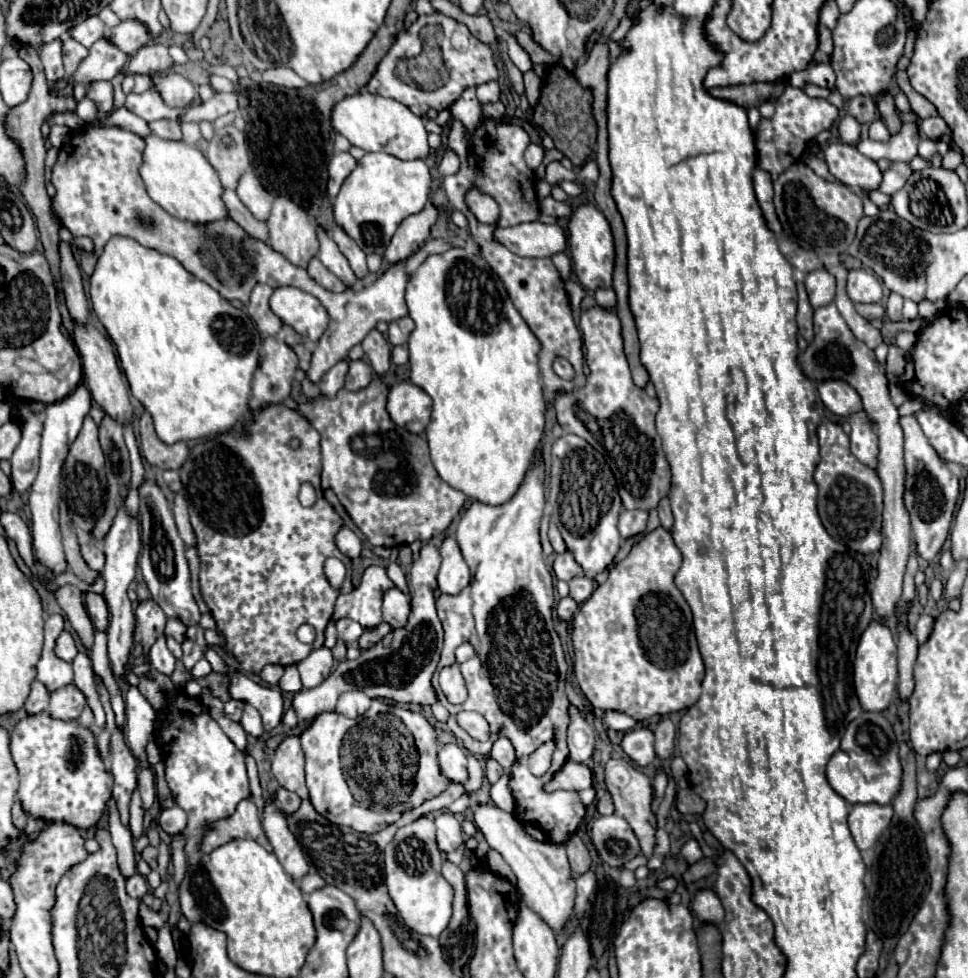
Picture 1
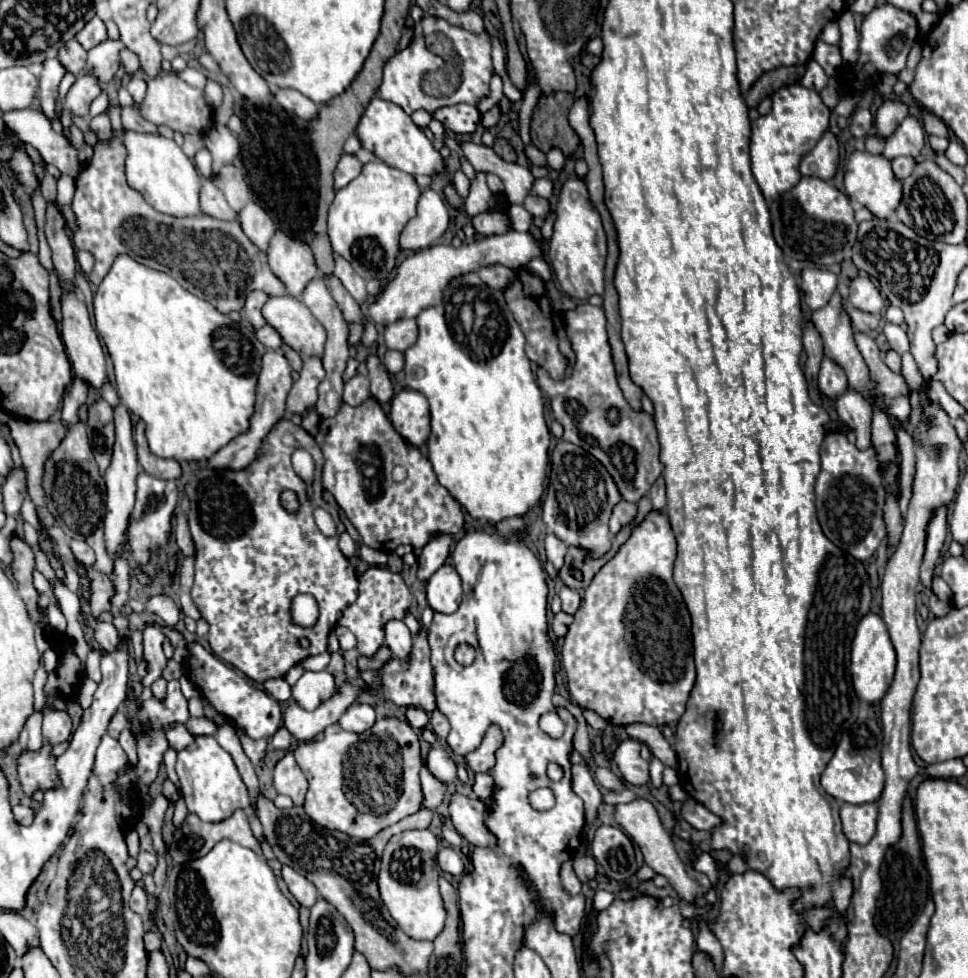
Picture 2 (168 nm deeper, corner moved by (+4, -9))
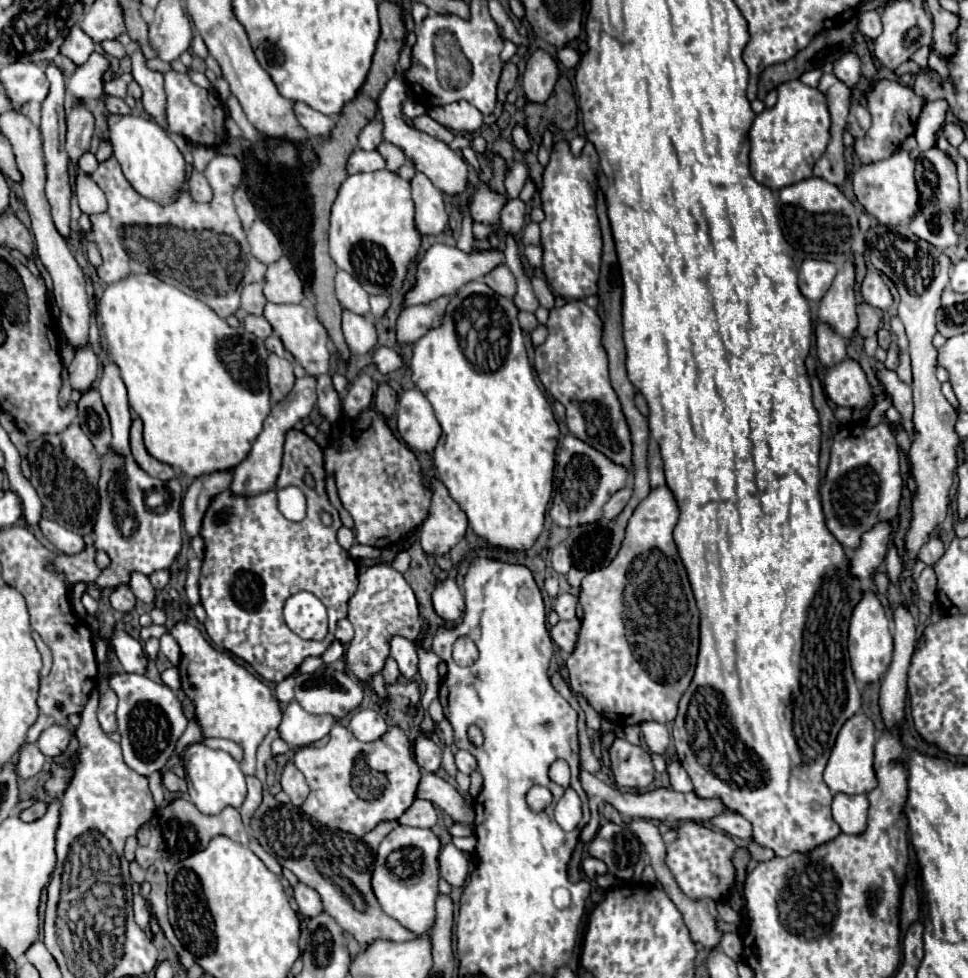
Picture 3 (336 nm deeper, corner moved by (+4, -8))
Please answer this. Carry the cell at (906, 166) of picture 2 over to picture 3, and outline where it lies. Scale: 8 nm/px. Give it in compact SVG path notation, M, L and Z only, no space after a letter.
M937 99L937 101L929 101L925 105L925 109L919 115L917 121L917 131L915 131L915 139L919 143L919 147L915 151L911 151L911 157L915 159L923 149L929 149L935 145L935 137L937 131L945 125L947 119L947 111L949 111L949 103L945 99Z

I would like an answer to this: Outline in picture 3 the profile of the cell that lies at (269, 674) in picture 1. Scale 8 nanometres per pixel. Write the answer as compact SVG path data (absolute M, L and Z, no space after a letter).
M287 677L287 679L283 679L281 683L277 683L277 689L275 689L275 695L277 695L277 699L283 703L283 705L287 705L287 703L291 703L295 697L293 697L293 687L295 687L295 677Z

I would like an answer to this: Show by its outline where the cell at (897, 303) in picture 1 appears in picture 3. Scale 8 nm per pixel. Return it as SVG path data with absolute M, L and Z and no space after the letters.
M901 351L901 365L899 365L899 369L897 369L897 375L899 375L899 379L901 379L903 383L911 385L913 377L911 377L911 363L909 363L909 353L907 353L907 351Z

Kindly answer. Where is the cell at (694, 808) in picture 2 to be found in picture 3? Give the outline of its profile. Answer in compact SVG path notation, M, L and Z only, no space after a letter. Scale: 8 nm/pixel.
M733 813L733 815L719 815L719 817L711 819L711 823L713 823L715 827L719 827L721 831L729 833L731 837L739 837L739 839L749 841L751 835L753 835L751 823L749 823L745 817L737 815L737 813Z

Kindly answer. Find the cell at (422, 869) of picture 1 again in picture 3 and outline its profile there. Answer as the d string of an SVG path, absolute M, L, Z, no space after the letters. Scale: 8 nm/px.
M395 827L377 849L377 863L371 877L375 897L387 915L397 919L415 935L431 929L435 921L435 899L439 895L439 851L441 845L433 831L415 827Z

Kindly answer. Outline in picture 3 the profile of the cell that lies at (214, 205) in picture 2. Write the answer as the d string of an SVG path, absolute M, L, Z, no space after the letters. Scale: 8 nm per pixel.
M195 171L189 175L189 181L187 181L187 189L191 193L191 197L195 201L211 201L211 187L207 185L207 179L203 173Z

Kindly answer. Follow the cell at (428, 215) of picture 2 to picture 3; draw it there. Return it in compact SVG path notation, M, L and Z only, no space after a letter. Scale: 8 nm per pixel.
M415 173L411 179L411 191L415 201L415 221L423 235L437 235L447 225L447 213L441 191L423 175Z

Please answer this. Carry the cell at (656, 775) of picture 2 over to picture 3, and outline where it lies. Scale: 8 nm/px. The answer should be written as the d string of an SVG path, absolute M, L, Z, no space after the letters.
M653 721L641 723L641 733L643 733L643 739L649 745L651 753L659 753L659 755L665 753L667 745L669 745L669 731L665 725L653 723Z

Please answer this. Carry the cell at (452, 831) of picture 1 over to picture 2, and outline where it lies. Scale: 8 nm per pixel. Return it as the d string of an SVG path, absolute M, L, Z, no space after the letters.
M445 846L445 848L439 850L437 862L439 862L439 866L441 866L443 872L449 872L453 876L457 876L457 874L463 872L463 860L461 860L461 856L451 846Z

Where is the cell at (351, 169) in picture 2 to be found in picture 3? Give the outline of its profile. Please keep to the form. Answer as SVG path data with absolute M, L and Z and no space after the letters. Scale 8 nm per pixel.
M355 149L347 163L347 173L361 173L361 171L379 171L385 169L385 159L379 155L379 151L363 151Z

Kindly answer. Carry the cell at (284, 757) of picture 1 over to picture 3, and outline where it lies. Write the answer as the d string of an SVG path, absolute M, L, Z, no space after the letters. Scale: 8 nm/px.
M289 761L283 769L283 775L281 775L281 785L283 785L283 791L291 797L291 803L295 807L301 807L303 801L307 799L309 795L309 787L305 783L305 777L303 773Z

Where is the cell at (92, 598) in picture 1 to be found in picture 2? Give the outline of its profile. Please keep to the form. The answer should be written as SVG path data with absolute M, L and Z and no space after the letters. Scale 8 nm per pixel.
M91 618L89 624L95 632L95 640L99 642L99 646L107 652L115 650L115 646L119 644L119 634L117 634L115 626L109 624L109 622L103 622L103 620L95 620L95 618Z

